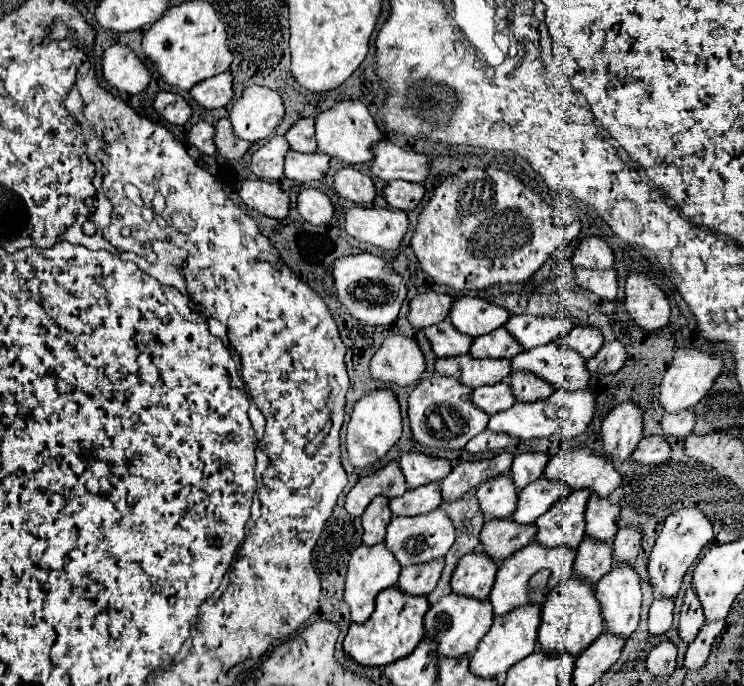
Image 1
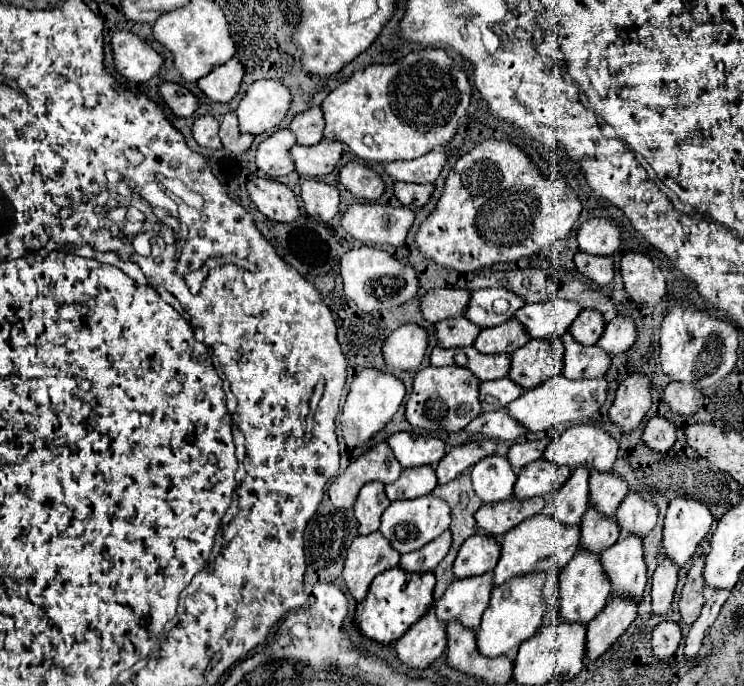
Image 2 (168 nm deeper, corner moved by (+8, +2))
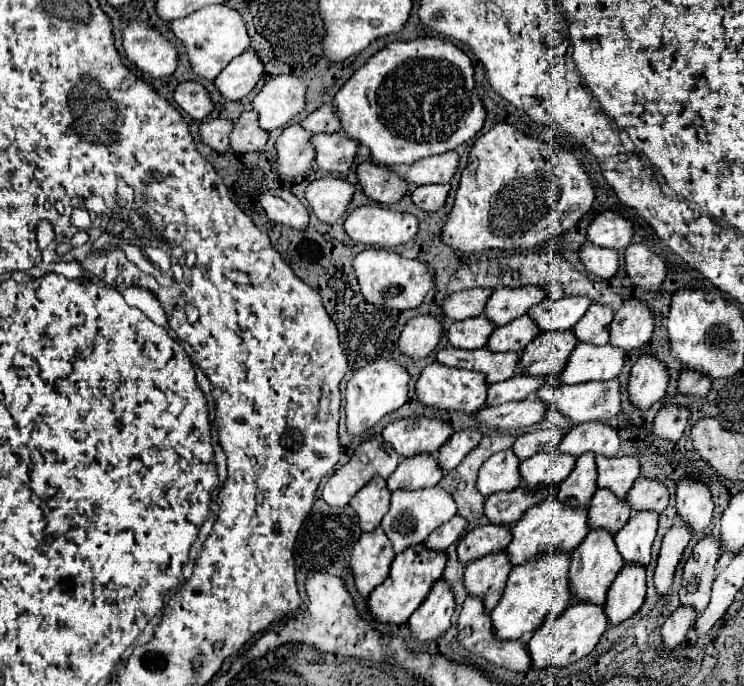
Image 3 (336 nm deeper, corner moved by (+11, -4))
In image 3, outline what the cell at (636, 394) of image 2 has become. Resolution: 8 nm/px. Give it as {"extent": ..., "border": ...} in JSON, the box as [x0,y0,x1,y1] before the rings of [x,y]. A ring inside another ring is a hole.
{"extent":[628,356,670,408],"border":[[[640,356],[632,366],[628,394],[632,404],[638,408],[650,408],[654,402],[662,400],[668,388],[670,376],[664,362],[652,356]]]}

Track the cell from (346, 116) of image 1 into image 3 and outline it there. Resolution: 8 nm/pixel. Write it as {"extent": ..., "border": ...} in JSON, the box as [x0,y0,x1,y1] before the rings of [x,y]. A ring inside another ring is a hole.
{"extent":[334,36,486,166],"border":[[[428,36],[410,42],[386,44],[338,90],[334,106],[342,120],[342,132],[368,146],[374,162],[388,166],[410,166],[416,160],[454,150],[458,144],[474,138],[486,118],[484,104],[474,92],[474,68],[470,58],[452,42]]]}

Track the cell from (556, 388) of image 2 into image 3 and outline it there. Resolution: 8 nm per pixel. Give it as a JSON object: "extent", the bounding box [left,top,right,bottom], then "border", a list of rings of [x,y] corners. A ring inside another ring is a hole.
{"extent":[536,378,620,424],"border":[[[618,378],[606,382],[592,382],[592,384],[572,384],[572,386],[554,386],[552,380],[546,380],[544,386],[536,392],[546,404],[556,404],[564,416],[568,416],[574,424],[584,424],[590,420],[606,422],[620,412],[620,382]]]}

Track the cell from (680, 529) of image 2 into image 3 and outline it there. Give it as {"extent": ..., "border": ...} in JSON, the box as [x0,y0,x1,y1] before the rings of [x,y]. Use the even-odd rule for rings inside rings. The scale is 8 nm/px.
{"extent":[676,478,714,534],"border":[[[682,478],[678,482],[676,508],[678,508],[678,518],[684,524],[688,524],[692,532],[700,534],[704,528],[708,528],[712,520],[714,502],[712,502],[710,486],[700,480]]]}

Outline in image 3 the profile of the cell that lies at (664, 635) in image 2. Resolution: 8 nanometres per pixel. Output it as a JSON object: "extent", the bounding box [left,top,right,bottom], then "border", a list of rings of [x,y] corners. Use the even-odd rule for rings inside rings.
{"extent":[662,606,698,648],"border":[[[678,606],[662,626],[662,642],[670,648],[684,642],[690,628],[694,628],[698,612],[692,606]]]}

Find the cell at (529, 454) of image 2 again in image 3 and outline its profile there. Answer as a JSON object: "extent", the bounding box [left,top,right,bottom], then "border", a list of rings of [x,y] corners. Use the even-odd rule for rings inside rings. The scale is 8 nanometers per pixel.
{"extent":[512,428,564,460],"border":[[[538,428],[538,430],[532,430],[532,432],[526,432],[526,434],[518,436],[512,450],[520,460],[526,460],[526,458],[534,456],[536,452],[540,452],[548,442],[552,442],[552,438],[558,438],[558,444],[560,444],[562,436],[564,436],[562,430]]]}

